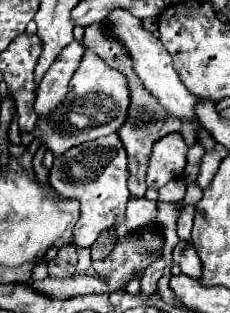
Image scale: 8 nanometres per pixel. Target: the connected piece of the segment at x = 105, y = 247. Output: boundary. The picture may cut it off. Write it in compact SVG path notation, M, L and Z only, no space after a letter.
M110 227L108 231L102 231L96 239L96 243L90 247L92 249L92 259L104 259L116 245L118 237L116 237L116 231L114 227Z

